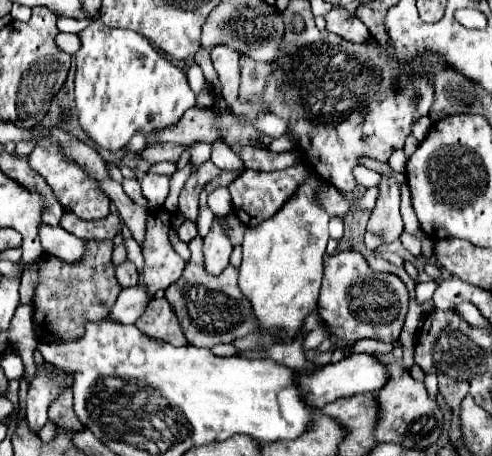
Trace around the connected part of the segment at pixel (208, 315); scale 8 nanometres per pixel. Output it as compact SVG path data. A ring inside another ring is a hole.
M195 236L189 242L191 260L185 266L183 276L165 290L165 298L169 300L175 316L179 318L181 330L189 344L201 346L201 348L211 348L215 344L225 344L225 342L231 344L233 340L255 332L259 326L251 312L249 300L241 294L241 290L237 286L239 270L229 266L221 276L207 274L207 270L203 266L201 248L203 248L203 238Z

